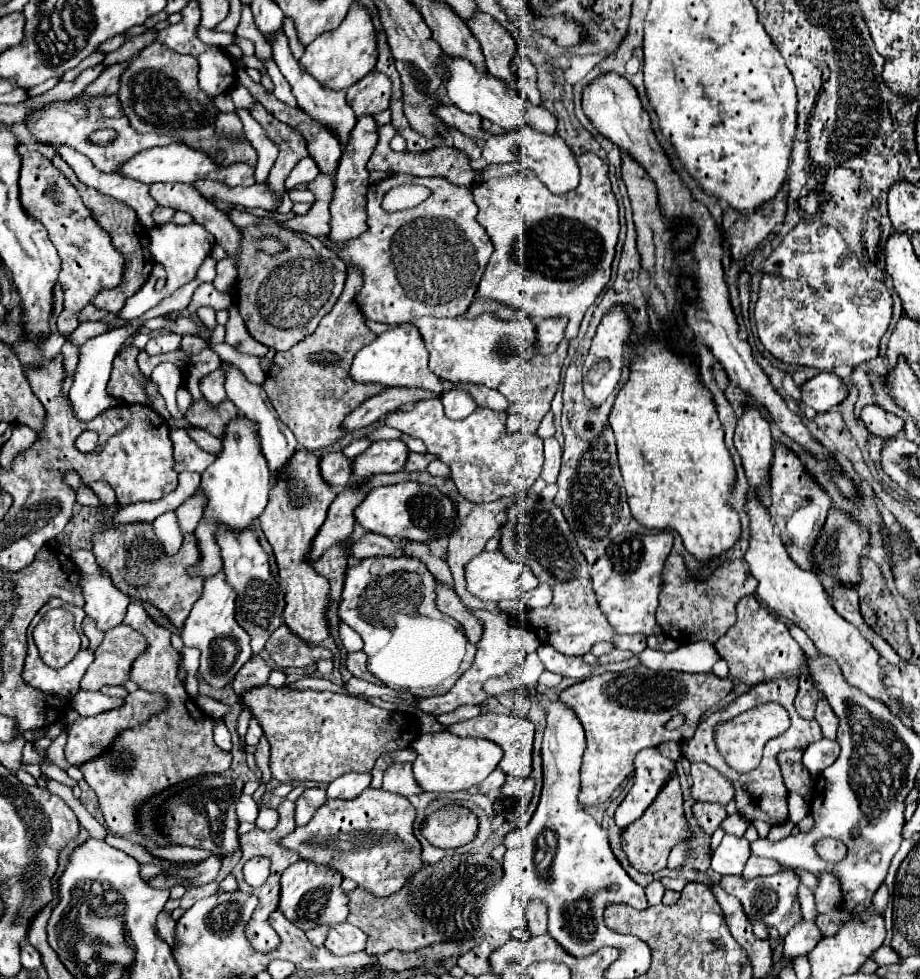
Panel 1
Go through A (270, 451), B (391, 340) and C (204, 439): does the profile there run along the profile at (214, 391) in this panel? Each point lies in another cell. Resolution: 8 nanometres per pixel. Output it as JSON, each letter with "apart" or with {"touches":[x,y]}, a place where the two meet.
{"A":{"touches":[224,383]},"B":"apart","C":"apart"}

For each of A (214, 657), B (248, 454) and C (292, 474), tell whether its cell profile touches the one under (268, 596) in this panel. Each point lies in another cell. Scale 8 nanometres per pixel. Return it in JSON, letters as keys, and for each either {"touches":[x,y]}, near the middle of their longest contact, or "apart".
{"A":{"touches":[234,613]},"B":{"touches":[219,544]},"C":{"touches":[284,600]}}

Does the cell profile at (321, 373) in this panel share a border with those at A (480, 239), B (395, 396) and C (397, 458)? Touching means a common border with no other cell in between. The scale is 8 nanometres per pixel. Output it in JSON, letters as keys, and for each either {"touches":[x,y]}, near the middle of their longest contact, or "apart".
{"A":{"touches":[360,287]},"B":{"touches":[355,408]},"C":"apart"}

